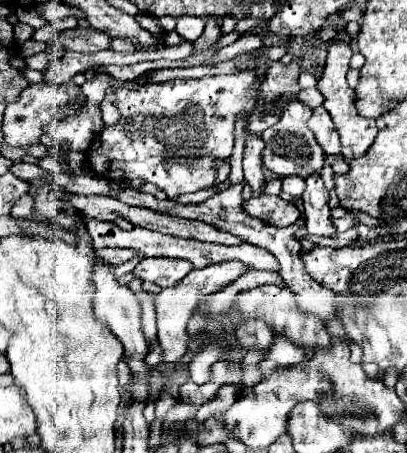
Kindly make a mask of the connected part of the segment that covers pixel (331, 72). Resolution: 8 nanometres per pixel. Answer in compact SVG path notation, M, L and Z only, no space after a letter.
M333 42L329 46L329 54L327 54L327 64L325 64L325 70L319 78L319 92L325 96L325 110L329 112L331 120L335 122L335 128L341 136L341 156L343 160L349 164L351 160L355 158L361 158L369 146L373 144L375 136L377 136L377 126L375 126L375 120L371 118L363 118L357 114L357 106L355 106L355 90L349 88L347 84L347 70L349 70L349 60L351 60L353 52L351 52L351 46L347 42Z

